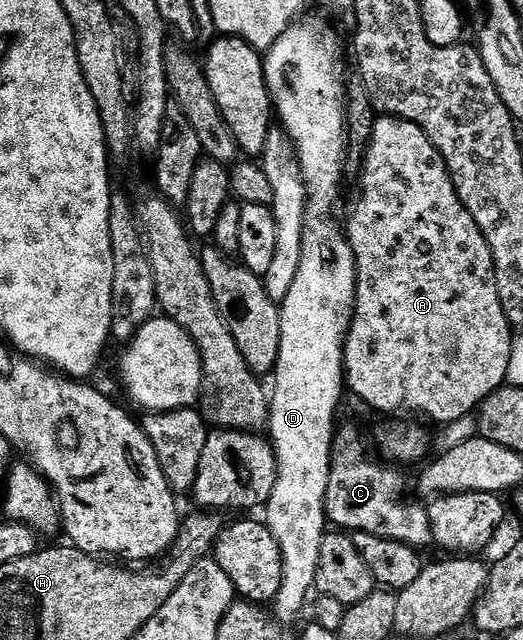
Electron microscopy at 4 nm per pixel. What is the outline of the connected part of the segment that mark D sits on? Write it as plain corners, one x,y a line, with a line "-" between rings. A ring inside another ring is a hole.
310,16
302,17
300,20
293,23
292,26
289,26
287,32
283,34
279,38
279,40
275,40
275,44
271,47
271,49
264,51
263,57
265,59
265,79
267,80
267,84
269,85
269,95
273,97
273,105
275,107
276,117
279,119
280,129
284,130
286,134
288,134
291,141
293,141
294,146
297,148
297,159
299,160
299,168
303,172
303,180
305,181
305,191
307,192
307,196
309,199
307,200
307,204
305,205
305,227
303,228
303,256
299,260
299,270
298,275
295,276
295,280
293,285
291,286
290,292
287,293
287,296
284,302
280,303
281,308
281,343
279,344
279,356
277,357
277,368
275,373
272,375
271,381
273,381
273,390
271,386
271,397
269,399
269,420
267,423
267,437
270,442
273,444
273,451
275,452
275,456
277,457
277,479
275,480
275,488
271,492
271,496
269,497
269,501
267,505
264,507
263,515
264,521
267,523
270,532
275,536
275,540
277,541
277,547
279,548
279,552
281,553
281,583
279,584
279,592
277,593
275,599
275,607
277,606
277,614
276,617
280,619
282,623
289,624
289,621
292,620
293,617
296,616
297,613
300,612
301,609
306,606
310,601
309,593
312,595
315,590
315,583
317,580
317,569
319,568
319,548
323,548
323,540
325,539
325,535
327,533
327,519
325,517
325,497
327,496
327,484
329,483
329,477
331,476
331,464
333,463
333,439
335,437
335,427
338,425
337,422
337,409
341,406
341,393
346,393
347,383
345,380
345,337
349,335
349,325
353,323
353,307
357,304
357,261
355,260
355,252
351,248
351,244
349,243
348,237
343,233
343,226
337,223
337,218
333,215
333,209
337,206
337,201
341,198
341,177
345,174
345,166
347,167
347,139
345,137
345,108
347,105
347,77
345,78
345,50
347,54
347,46
341,43
341,38
337,35
337,30
332,26
334,23
330,21
328,17
320,16
321,18
309,18

